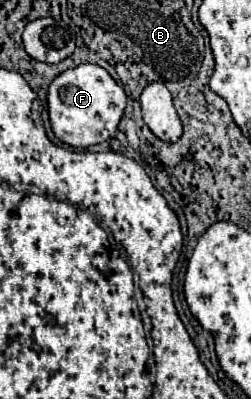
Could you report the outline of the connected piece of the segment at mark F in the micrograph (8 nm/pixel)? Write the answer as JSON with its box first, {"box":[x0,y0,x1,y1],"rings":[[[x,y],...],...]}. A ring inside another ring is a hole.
{"box":[47,64,127,148],"rings":[[[79,64],[77,68],[65,70],[49,84],[47,100],[53,134],[73,148],[87,148],[109,140],[117,132],[127,98],[125,90],[105,68],[97,64]]]}

